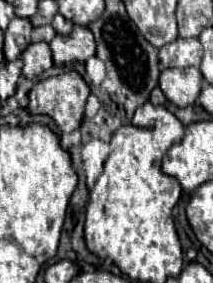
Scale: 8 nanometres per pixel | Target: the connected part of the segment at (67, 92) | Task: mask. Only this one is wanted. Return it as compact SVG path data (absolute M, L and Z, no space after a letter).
M69 70L34 84L27 110L33 115L49 114L61 132L73 132L83 122L89 94L85 78L77 70Z

